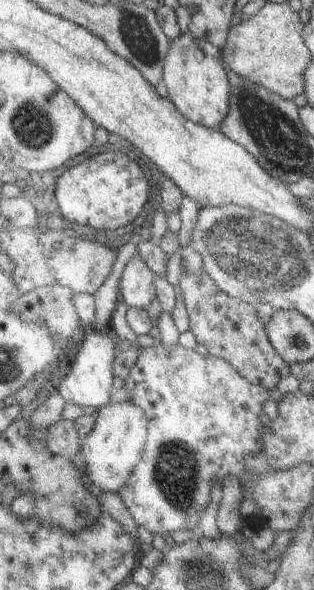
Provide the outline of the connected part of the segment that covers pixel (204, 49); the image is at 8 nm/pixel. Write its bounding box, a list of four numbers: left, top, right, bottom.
[163,31,231,129]

